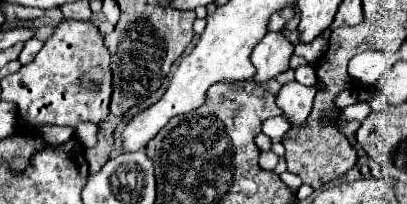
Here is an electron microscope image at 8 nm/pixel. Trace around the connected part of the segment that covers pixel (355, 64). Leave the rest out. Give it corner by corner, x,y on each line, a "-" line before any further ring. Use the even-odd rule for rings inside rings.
365,51
355,55
349,61
349,75
355,77
355,81
363,83
363,85
373,85
377,83
377,79
387,73
391,69
391,61
385,53
379,51

